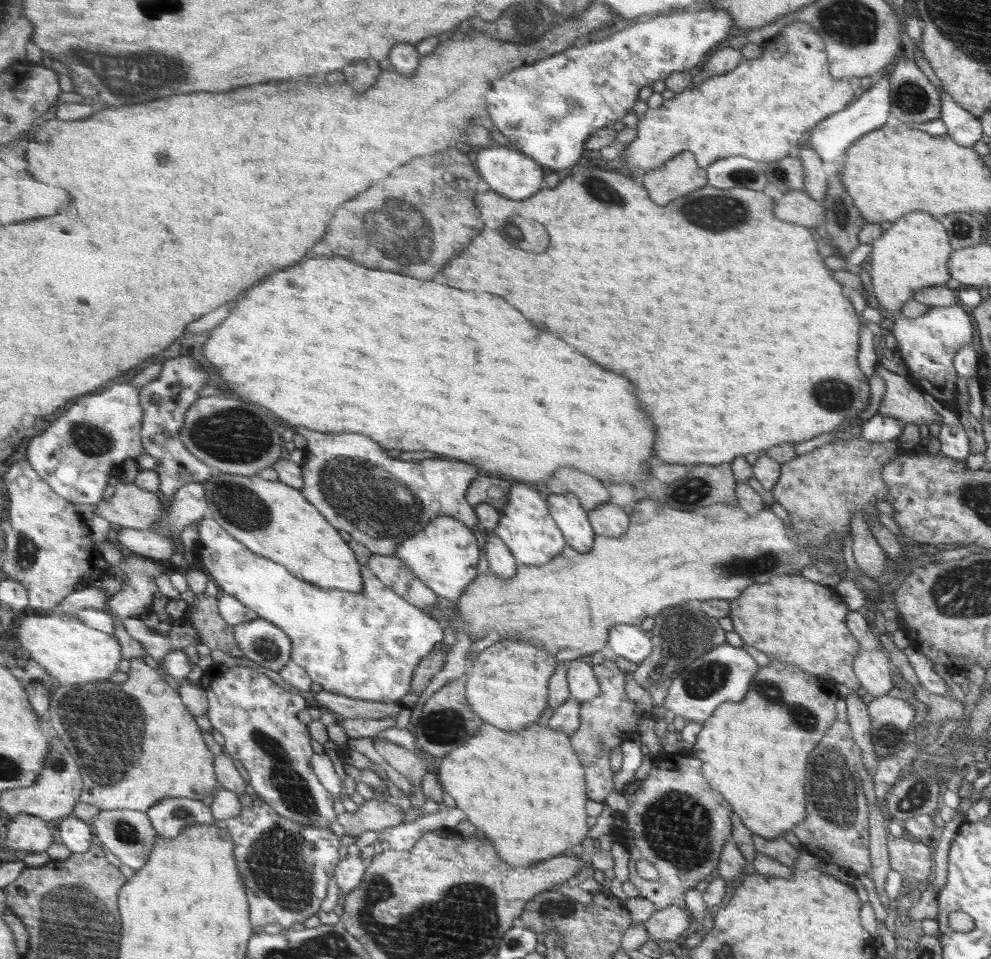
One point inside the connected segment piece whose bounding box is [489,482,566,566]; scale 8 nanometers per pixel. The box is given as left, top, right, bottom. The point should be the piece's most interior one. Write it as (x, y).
(526, 525)

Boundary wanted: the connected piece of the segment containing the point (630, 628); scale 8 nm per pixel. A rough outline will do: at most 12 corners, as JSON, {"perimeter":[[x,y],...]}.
{"perimeter":[[639,625],[613,626],[607,643],[616,657],[637,664],[653,648]]}

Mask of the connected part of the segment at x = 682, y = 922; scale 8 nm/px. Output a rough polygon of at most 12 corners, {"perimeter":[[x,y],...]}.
{"perimeter":[[668,906],[644,922],[650,940],[681,941],[687,907]]}

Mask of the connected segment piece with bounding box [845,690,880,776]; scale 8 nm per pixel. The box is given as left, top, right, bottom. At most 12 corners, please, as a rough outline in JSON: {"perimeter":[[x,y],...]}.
{"perimeter":[[862,696],[845,699],[848,724],[868,774],[880,758],[872,745],[872,723]]}

